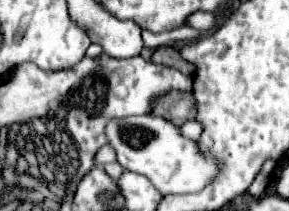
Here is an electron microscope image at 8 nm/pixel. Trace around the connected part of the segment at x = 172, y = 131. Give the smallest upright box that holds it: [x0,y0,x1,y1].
[106,114,218,194]

